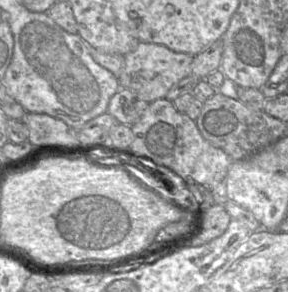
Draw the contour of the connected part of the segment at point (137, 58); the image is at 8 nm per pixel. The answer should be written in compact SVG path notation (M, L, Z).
M139 43L134 51L124 55L125 65L118 82L121 88L129 89L141 100L152 103L165 98L174 84L190 74L193 58L192 55L172 51L164 45Z

